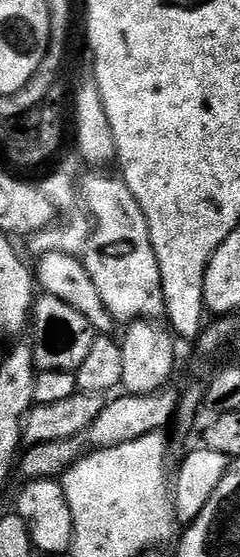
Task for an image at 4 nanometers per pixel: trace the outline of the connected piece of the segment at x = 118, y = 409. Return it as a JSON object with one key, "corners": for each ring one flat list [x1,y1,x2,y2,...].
{"corners":[[166,385,155,389,155,393,146,395,122,394,122,399,110,398,105,408,97,414,95,421,84,431,83,438,76,437,65,441,51,441,40,443,38,447,29,447,19,459,19,471,25,474,26,480,57,479,65,474,67,468,76,463,86,450,84,441,90,448,102,451,115,445,123,445,127,441,135,441,139,437,147,437,164,432,165,426,174,422,177,407,181,403,182,392,176,391,173,385]]}

